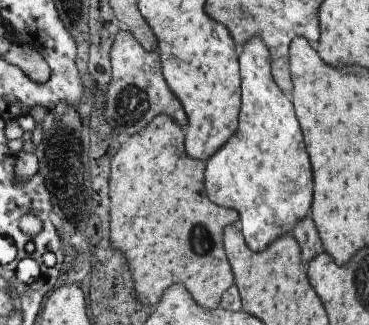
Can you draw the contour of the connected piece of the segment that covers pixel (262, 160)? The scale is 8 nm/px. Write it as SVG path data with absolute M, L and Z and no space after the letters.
M252 37L244 43L237 63L242 94L237 127L235 133L204 162L203 183L210 202L238 213L237 226L244 242L252 252L259 253L278 237L290 234L292 227L306 216L310 208L312 174L291 99L288 100L273 81L267 46L258 37Z

